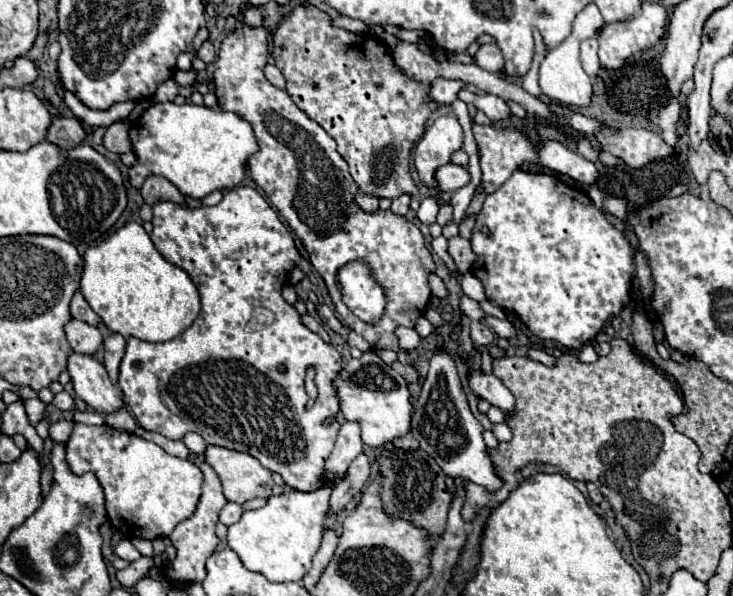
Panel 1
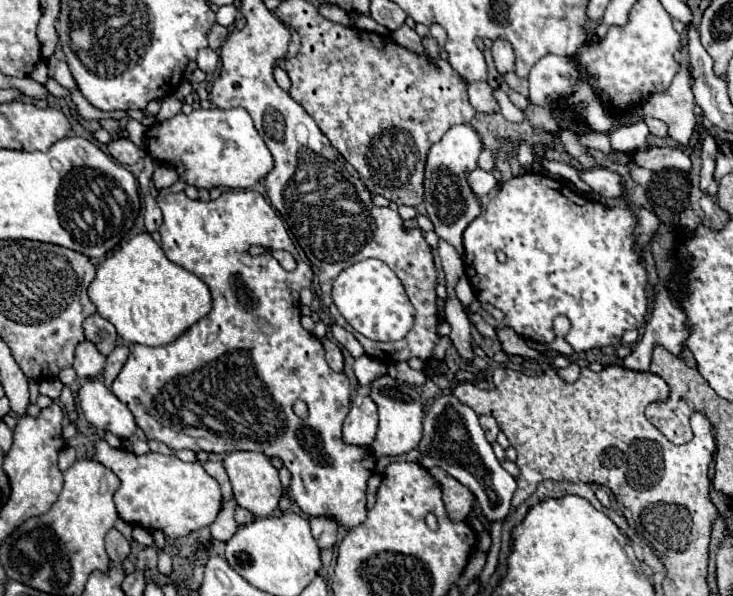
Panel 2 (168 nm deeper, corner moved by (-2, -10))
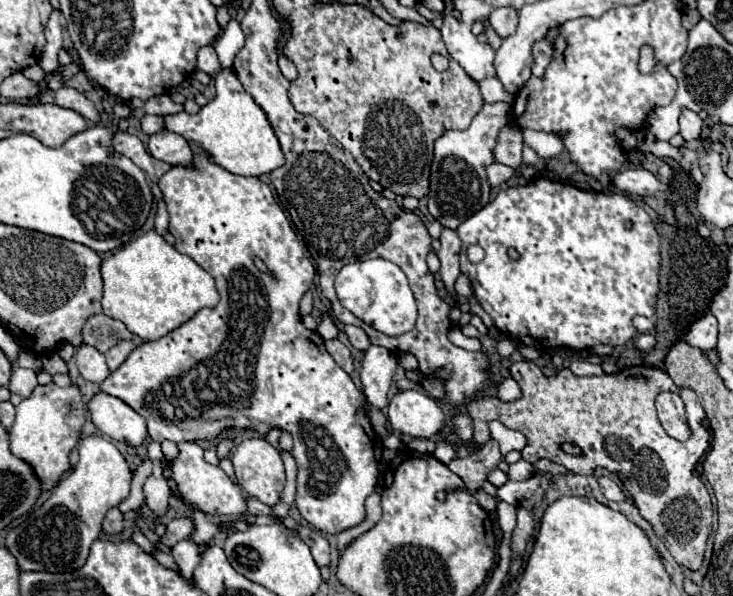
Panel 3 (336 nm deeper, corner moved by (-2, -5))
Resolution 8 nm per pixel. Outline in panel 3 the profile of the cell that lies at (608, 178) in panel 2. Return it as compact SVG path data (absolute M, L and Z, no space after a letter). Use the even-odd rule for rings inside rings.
M630 169L630 171L622 171L614 177L614 187L618 191L628 191L628 193L648 197L658 191L666 191L668 185L662 183L654 173L650 173L646 169Z

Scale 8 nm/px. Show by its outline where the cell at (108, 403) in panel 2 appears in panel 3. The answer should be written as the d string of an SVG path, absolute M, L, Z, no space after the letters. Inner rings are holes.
M98 393L90 399L88 409L92 413L94 425L110 439L132 447L138 447L146 441L146 421L124 401L106 393Z

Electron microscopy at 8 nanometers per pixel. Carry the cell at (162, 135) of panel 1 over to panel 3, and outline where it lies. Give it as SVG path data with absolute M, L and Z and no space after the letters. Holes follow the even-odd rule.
M222 69L216 75L216 97L208 101L196 115L182 111L178 115L168 115L164 121L168 131L174 131L184 139L198 143L204 151L212 153L212 159L218 165L236 175L258 177L282 167L286 161L268 115L242 87L232 69Z

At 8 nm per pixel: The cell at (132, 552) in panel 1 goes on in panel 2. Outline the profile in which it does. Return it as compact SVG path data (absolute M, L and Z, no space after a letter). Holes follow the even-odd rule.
M116 528L106 534L106 552L114 564L122 564L130 556L130 544Z

